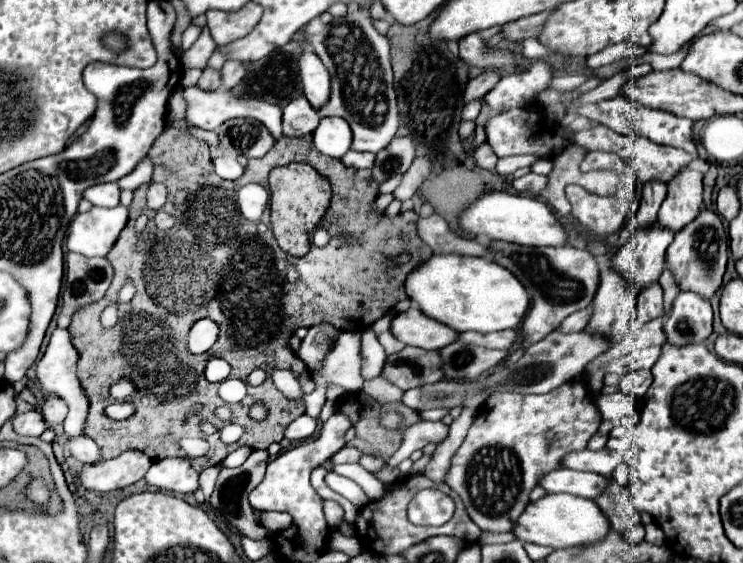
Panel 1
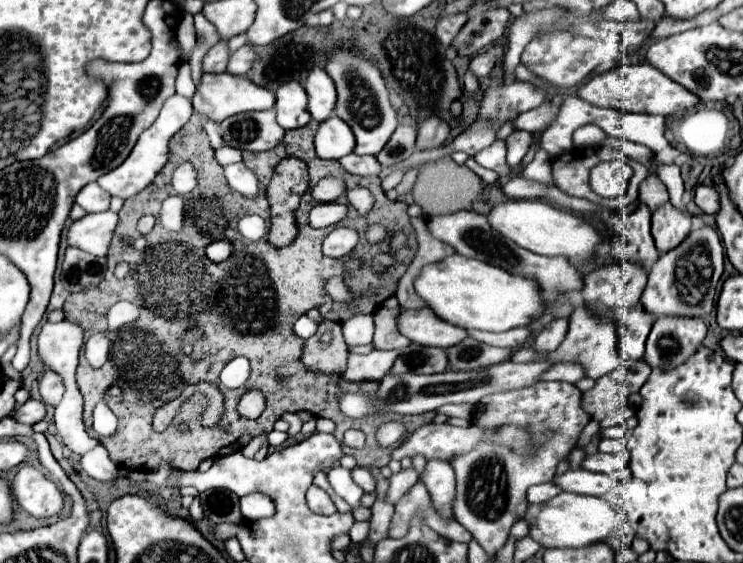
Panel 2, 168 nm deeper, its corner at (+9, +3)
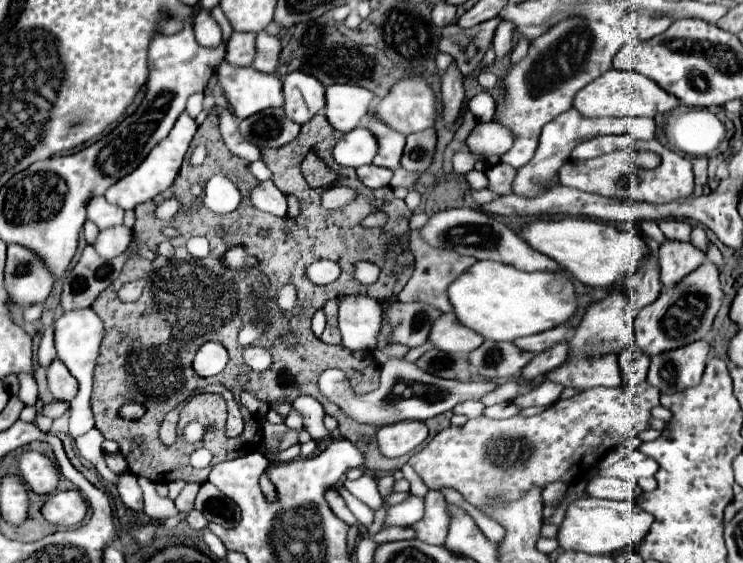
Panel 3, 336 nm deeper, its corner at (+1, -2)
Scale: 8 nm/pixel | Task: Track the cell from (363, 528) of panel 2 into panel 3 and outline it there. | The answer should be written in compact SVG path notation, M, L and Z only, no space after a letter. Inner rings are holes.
M411 494L401 504L387 508L383 528L387 528L387 526L411 526L417 520L421 520L421 516L423 516L423 498Z

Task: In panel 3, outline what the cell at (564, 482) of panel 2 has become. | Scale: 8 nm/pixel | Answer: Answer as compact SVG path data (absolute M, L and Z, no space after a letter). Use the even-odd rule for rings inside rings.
M593 476L587 482L585 488L587 496L593 498L607 498L607 500L637 500L637 496L643 492L637 482L625 482L619 478L605 478L605 476Z

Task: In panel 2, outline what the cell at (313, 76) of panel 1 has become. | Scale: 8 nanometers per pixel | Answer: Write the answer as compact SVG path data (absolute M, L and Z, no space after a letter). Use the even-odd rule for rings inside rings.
M313 69L305 81L305 91L309 95L311 117L319 123L329 119L337 103L337 89L333 79L323 69Z

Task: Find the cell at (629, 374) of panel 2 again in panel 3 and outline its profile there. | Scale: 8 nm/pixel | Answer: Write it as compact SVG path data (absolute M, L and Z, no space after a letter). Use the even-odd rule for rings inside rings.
M647 380L637 386L589 388L573 398L555 402L531 418L513 416L507 420L491 420L479 416L465 426L449 426L433 436L421 452L415 452L409 464L427 488L439 490L451 486L473 506L483 506L495 496L501 500L517 500L533 486L545 488L555 480L567 484L577 482L577 462L579 476L585 476L609 450L645 430L651 418L649 410L657 404L659 390L649 386Z

